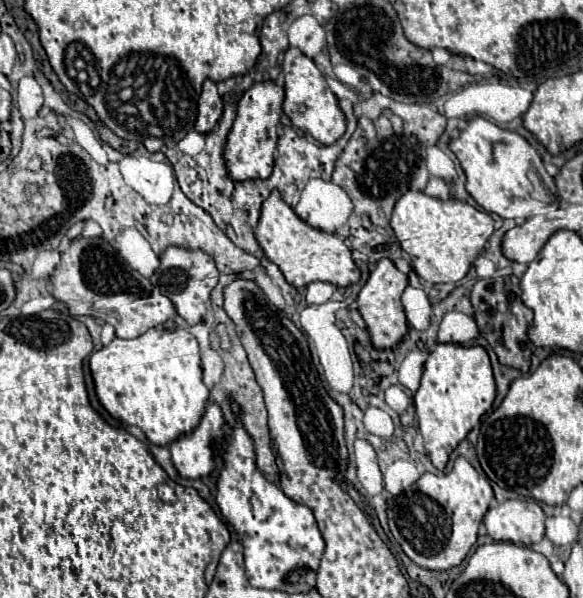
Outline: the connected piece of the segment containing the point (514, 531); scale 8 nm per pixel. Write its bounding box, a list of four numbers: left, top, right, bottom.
[483,498,545,546]

